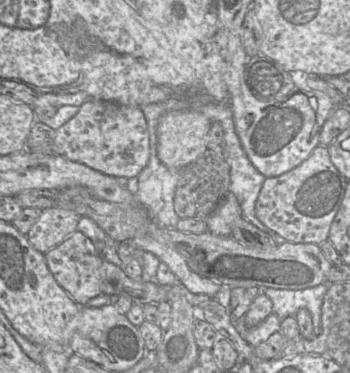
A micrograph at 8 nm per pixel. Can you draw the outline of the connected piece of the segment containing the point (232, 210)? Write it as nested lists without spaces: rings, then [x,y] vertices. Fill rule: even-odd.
[[[228,192],[206,217],[207,231],[214,235],[230,236],[240,219],[243,219],[240,204],[236,196]]]

